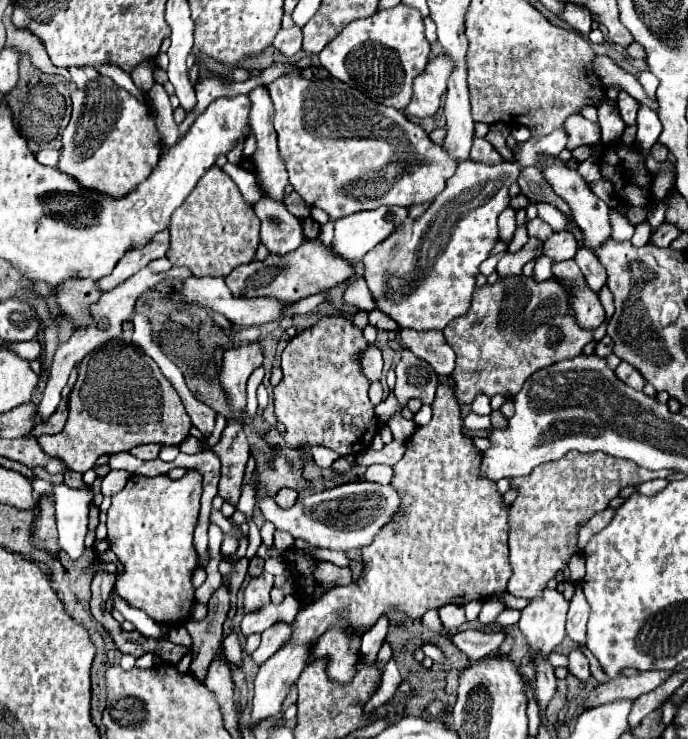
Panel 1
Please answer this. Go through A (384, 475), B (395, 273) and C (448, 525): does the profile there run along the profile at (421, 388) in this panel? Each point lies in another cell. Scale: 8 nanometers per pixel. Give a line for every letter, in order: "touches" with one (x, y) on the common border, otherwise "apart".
A: apart
B: apart
C: touches (434, 394)

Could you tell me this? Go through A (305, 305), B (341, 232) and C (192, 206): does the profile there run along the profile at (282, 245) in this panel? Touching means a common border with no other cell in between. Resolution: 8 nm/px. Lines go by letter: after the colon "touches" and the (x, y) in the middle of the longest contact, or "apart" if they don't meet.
A: apart
B: apart
C: touches (257, 220)

